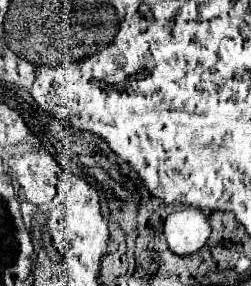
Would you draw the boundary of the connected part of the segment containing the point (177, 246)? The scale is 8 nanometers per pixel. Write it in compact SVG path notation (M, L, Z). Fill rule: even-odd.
M191 206L170 214L162 230L168 248L180 256L200 250L210 236L210 226L203 211Z

